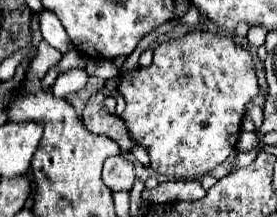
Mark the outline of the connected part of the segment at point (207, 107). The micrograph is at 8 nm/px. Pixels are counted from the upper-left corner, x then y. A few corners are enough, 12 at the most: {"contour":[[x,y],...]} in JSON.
{"contour":[[229,36],[161,42],[117,92],[151,168],[207,174],[261,94]]}

